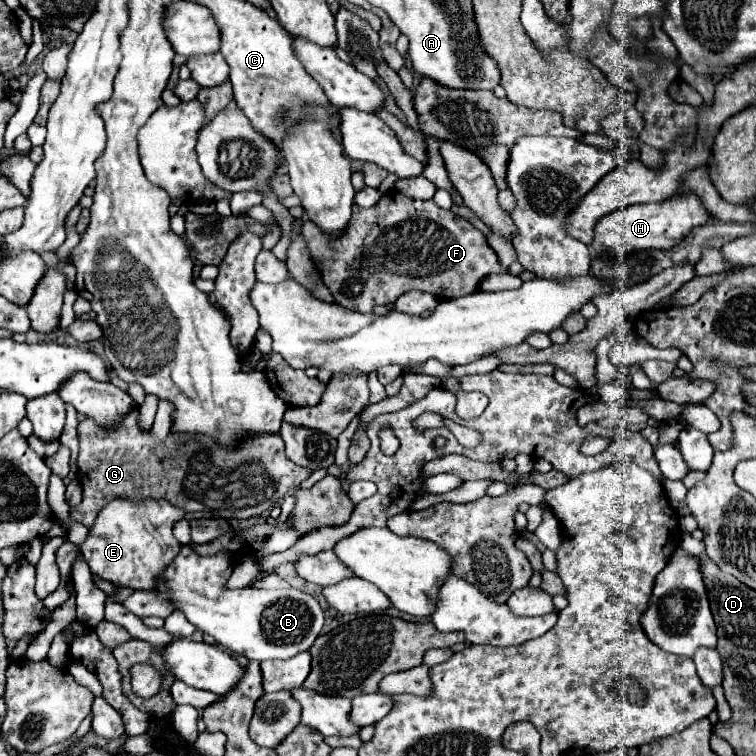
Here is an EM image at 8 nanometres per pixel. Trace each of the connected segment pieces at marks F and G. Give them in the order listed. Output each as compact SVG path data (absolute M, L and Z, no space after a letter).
M389 192L373 208L361 210L353 206L353 218L343 236L329 240L313 222L303 222L301 234L323 272L323 282L335 296L335 302L343 308L357 312L373 312L375 304L389 304L395 296L409 290L423 290L437 298L453 300L469 292L479 290L479 282L493 272L507 272L497 264L497 254L489 248L483 234L465 218L451 210L439 208L433 200L413 200L401 192Z
M133 410L131 416L125 416L125 420L113 430L101 430L97 428L97 424L93 424L93 420L83 418L79 422L79 440L81 448L77 458L77 478L83 486L83 500L79 506L71 508L69 516L77 522L83 522L83 526L87 528L93 526L99 510L115 498L129 498L135 502L141 502L145 498L163 498L185 512L207 510L217 518L251 518L271 510L271 506L275 506L283 496L295 492L299 484L311 474L309 468L301 468L285 456L283 440L279 434L245 438L245 444L235 450L217 448L217 444L213 444L209 436L195 436L185 446L179 446L179 436L169 434L165 442L157 444L151 434L137 428L137 410Z

